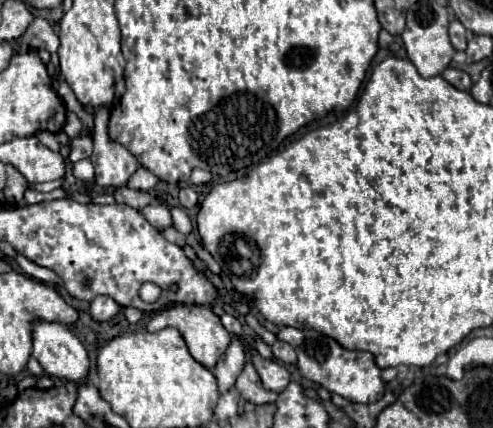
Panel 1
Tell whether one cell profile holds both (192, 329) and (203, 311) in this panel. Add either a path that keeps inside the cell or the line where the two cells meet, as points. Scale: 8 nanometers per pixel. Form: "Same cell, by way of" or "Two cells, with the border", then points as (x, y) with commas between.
Same cell, by way of (195, 320)

